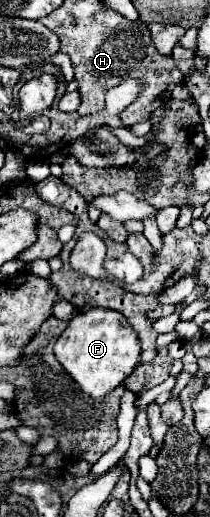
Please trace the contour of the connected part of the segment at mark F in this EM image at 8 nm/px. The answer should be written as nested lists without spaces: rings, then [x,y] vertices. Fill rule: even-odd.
[[[91,307],[91,311],[79,313],[69,321],[67,329],[55,343],[55,357],[77,381],[83,393],[99,399],[119,387],[123,379],[133,373],[133,369],[141,363],[141,347],[135,329],[129,325],[123,313]]]

